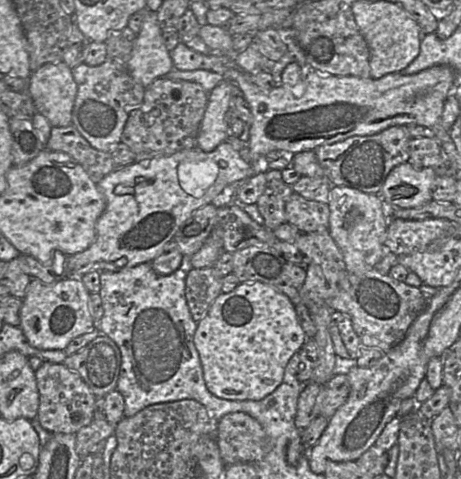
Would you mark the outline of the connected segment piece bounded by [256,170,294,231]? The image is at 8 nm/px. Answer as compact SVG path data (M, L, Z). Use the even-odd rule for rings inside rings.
M269 170L265 174L266 187L257 200L257 207L264 219L264 226L274 231L286 223L285 205L293 189L282 179L280 170Z

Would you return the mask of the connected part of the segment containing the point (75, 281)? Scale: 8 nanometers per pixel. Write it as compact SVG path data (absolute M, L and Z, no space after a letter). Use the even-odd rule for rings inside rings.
M31 278L22 300L19 325L28 343L40 350L64 350L72 339L93 331L95 321L89 295L78 278L65 278L52 284Z

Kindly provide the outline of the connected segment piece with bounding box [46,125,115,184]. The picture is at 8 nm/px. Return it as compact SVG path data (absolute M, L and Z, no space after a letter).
M73 125L52 127L46 149L71 156L95 184L115 170L111 154L93 148Z

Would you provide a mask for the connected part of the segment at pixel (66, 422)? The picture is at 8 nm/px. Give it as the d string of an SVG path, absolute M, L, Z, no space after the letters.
M44 361L35 371L35 378L39 392L37 418L45 430L76 434L90 424L94 416L96 396L78 373L68 369L63 363Z

